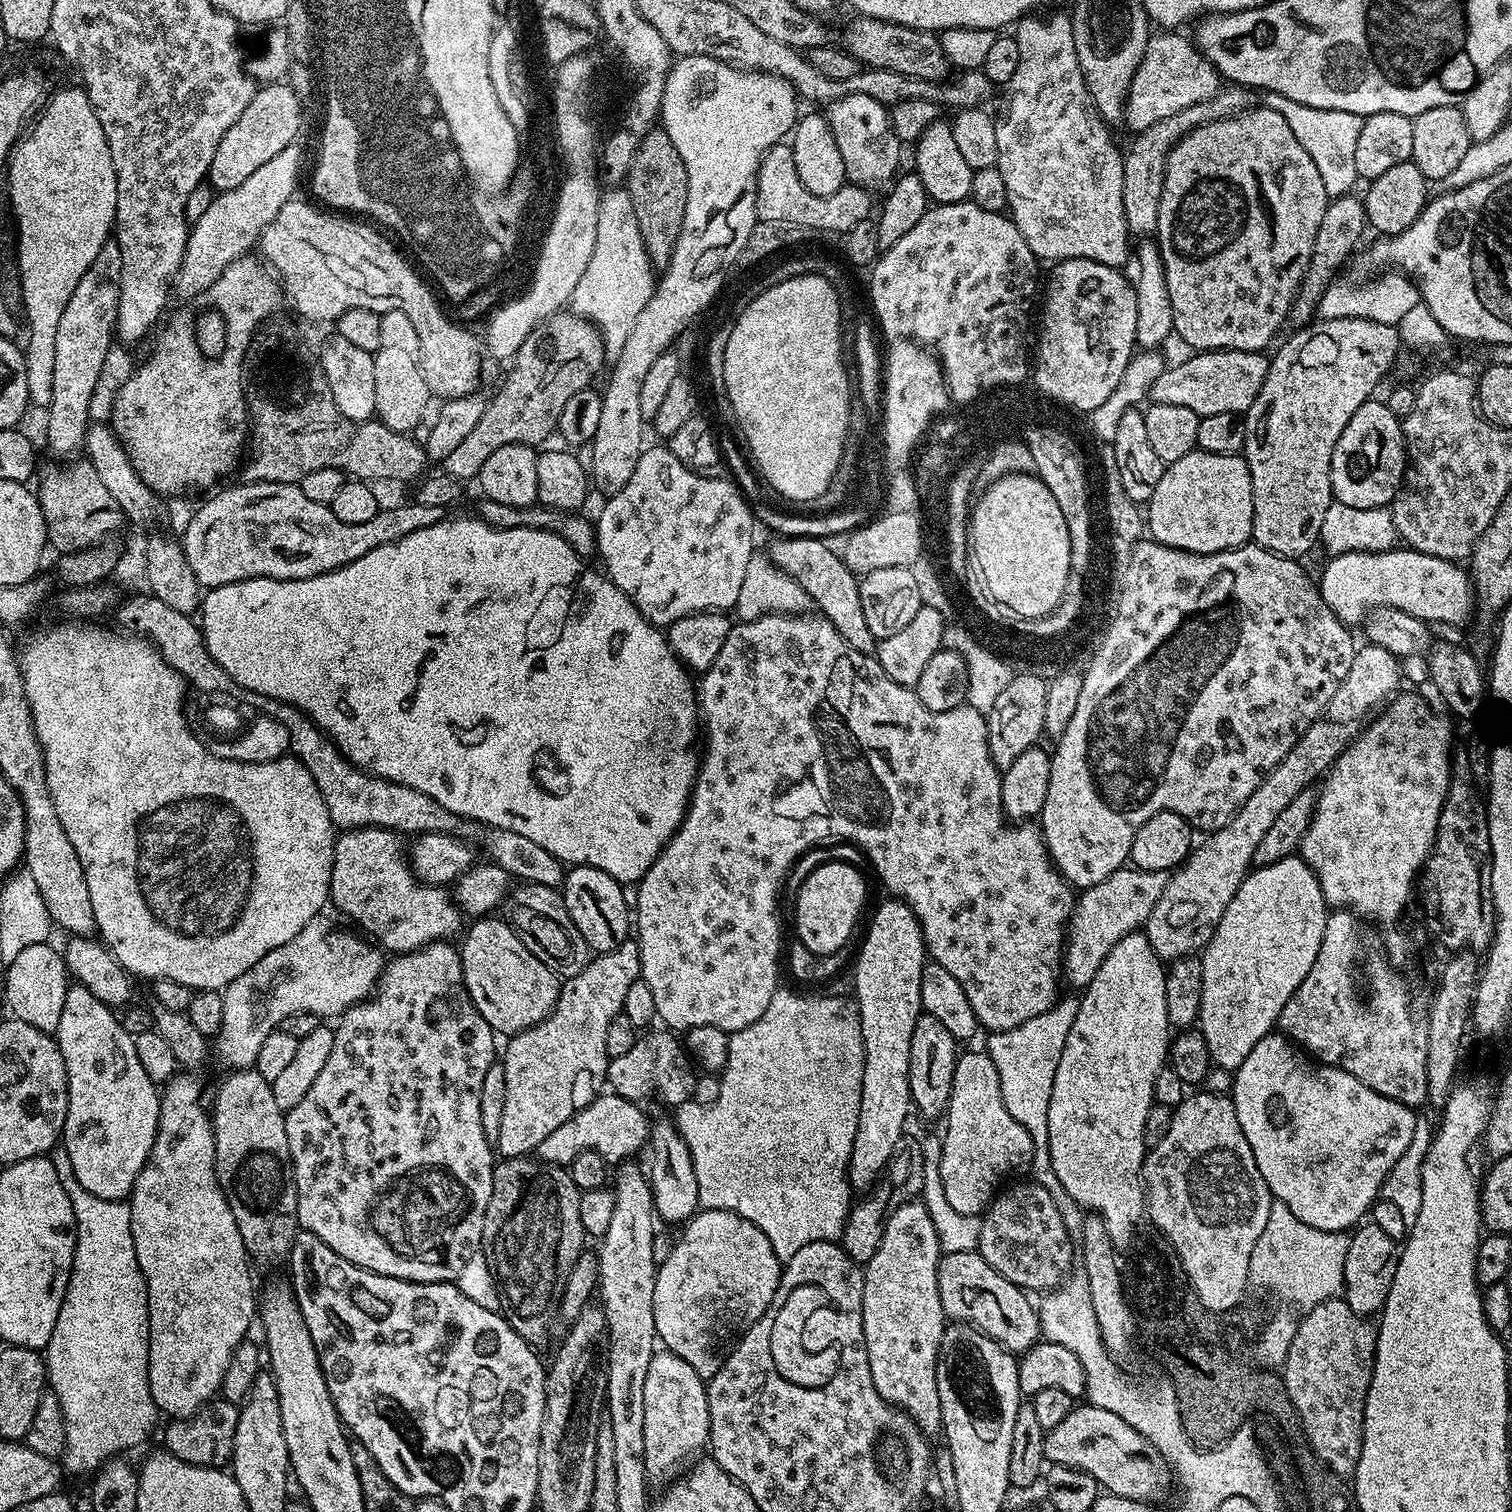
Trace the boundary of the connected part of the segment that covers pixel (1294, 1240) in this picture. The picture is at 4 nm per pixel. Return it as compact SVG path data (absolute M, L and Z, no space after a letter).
M1272 1203L1266 1230L1262 1230L1262 1238L1258 1238L1254 1254L1250 1254L1248 1271L1249 1285L1256 1287L1257 1284L1273 1292L1277 1300L1272 1317L1263 1321L1254 1344L1254 1352L1261 1365L1283 1365L1301 1318L1314 1310L1314 1306L1335 1300L1343 1293L1349 1239L1348 1232L1327 1232L1306 1226L1306 1222L1300 1222L1285 1204Z

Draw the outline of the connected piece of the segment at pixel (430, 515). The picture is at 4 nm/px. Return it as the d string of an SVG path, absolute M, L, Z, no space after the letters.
M239 482L233 488L221 487L217 496L212 496L192 517L184 528L182 547L186 554L186 562L190 562L190 570L194 570L194 578L198 578L201 589L207 590L218 586L230 586L230 582L253 580L259 576L275 580L301 580L314 578L324 572L333 572L358 558L362 554L370 554L370 550L378 550L378 546L386 546L390 542L398 542L398 538L406 538L406 534L414 534L414 530L426 530L426 526L434 526L445 519L445 509L438 506L422 506L415 502L396 504L393 508L381 507L374 518L366 522L351 524L342 522L338 514L334 514L327 504L313 502L302 494L299 484L279 484L278 482Z

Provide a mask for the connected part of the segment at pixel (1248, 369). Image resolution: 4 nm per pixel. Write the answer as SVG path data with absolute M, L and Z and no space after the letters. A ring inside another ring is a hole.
M1226 350L1196 352L1181 364L1165 368L1149 390L1147 399L1153 404L1187 406L1200 417L1210 414L1246 414L1266 382L1269 357L1264 352Z

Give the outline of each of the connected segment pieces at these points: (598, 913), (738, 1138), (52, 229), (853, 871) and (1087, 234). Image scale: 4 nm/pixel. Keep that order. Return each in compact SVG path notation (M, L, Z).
M577 864L567 869L562 885L564 905L578 926L578 934L586 938L593 953L612 952L630 936L630 900L624 897L620 881L610 878L594 866Z
M780 986L770 998L770 1006L766 1006L762 1018L731 1033L728 1040L729 1056L720 1076L722 1094L718 1094L717 1101L710 1102L710 1106L702 1106L690 1099L675 1109L674 1123L679 1128L694 1162L700 1208L725 1208L727 1212L737 1212L742 1218L754 1222L754 1226L758 1226L758 1230L762 1230L762 1234L770 1238L770 1246L774 1246L774 1254L781 1262L798 1254L802 1246L810 1246L810 1242L839 1241L850 1218L851 1212L848 1211L852 1208L854 1195L854 1189L848 1183L848 1167L850 1154L854 1150L854 1134L858 1130L864 1073L864 1039L860 1029L860 1014L855 1003L851 999L843 1000L840 996L803 996L800 992L791 992L790 989Z
M81 87L64 88L49 97L44 108L35 117L29 130L12 150L8 171L10 212L18 239L14 244L16 260L20 264L23 319L28 320L28 348L23 349L26 366L26 390L29 401L40 410L47 409L54 394L54 338L58 338L58 318L74 294L74 286L82 274L90 270L94 254L113 235L117 212L117 174L105 131L98 120L90 100Z
M830 862L818 866L808 875L796 895L796 937L806 950L819 956L834 954L840 948L848 948L848 939L864 912L868 900L868 884L861 869L855 864Z
M1051 12L1047 13L1049 16L1045 20L1040 17L1043 15L1029 14L1015 25L1014 35L1022 59L1018 61L1018 70L1014 70L1014 78L1010 78L1010 82L1006 85L1008 97L1005 98L1004 105L1000 108L1000 116L998 112L995 117L996 133L998 134L998 158L995 167L1002 174L1003 180L1006 181L1008 208L1012 220L1018 226L1022 238L1026 238L1026 246L1030 246L1030 250L1034 250L1037 260L1041 262L1047 262L1047 260L1059 262L1070 258L1086 258L1094 262L1102 262L1111 268L1123 269L1125 267L1124 263L1127 260L1129 263L1130 260L1130 248L1128 252L1130 233L1126 226L1122 204L1122 174L1124 173L1122 148L1116 145L1116 140L1112 137L1113 129L1104 123L1086 90L1086 82L1082 78L1082 70L1078 66L1078 54L1074 50L1074 30L1072 29L1071 15L1064 13L1063 16L1060 12Z

